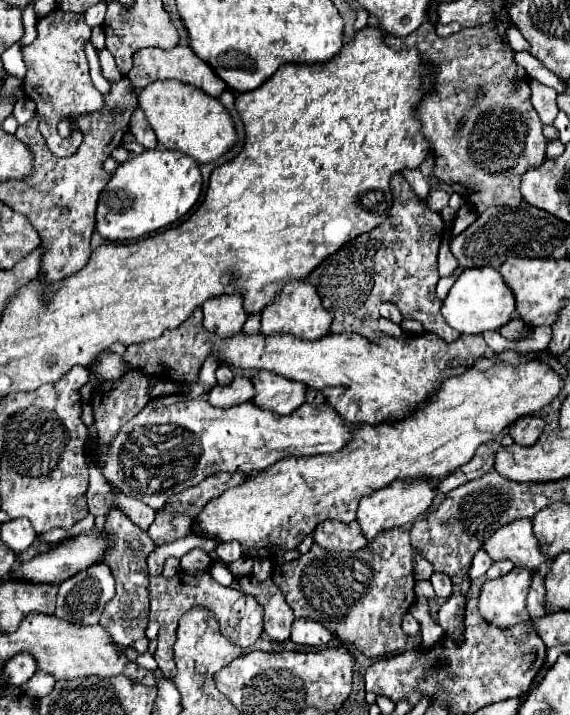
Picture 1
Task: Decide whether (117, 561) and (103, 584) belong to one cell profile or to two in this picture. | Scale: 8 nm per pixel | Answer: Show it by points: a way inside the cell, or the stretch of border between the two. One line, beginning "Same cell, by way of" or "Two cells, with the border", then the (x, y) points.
Two cells, with the border (99, 623), (107, 602), (115, 596), (115, 579), (107, 563), (104, 563)

